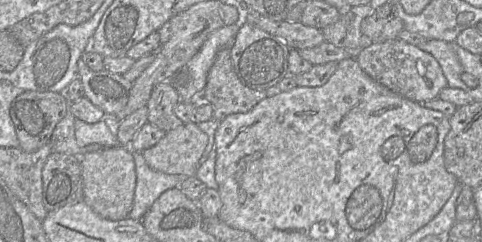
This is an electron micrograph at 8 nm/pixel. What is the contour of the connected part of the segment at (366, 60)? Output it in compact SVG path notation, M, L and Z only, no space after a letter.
M400 38L365 46L357 53L356 60L371 79L397 95L417 103L425 103L437 98L448 86L438 61L428 52Z

